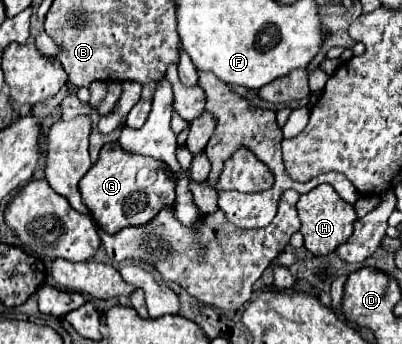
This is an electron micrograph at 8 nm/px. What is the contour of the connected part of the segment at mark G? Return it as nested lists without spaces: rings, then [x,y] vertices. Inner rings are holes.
[[[106,143],[100,149],[98,161],[80,181],[82,201],[106,233],[116,233],[128,225],[148,223],[164,205],[174,201],[174,189],[176,177],[168,173],[168,165],[164,165],[164,161],[136,153],[124,153],[120,143]]]

